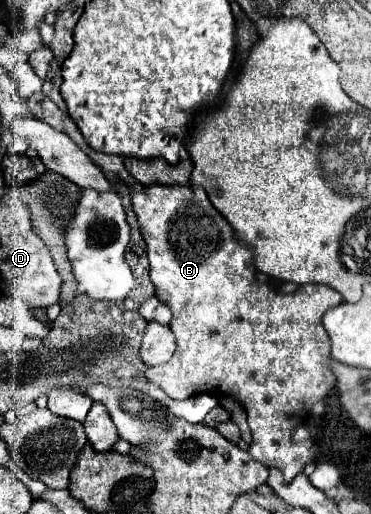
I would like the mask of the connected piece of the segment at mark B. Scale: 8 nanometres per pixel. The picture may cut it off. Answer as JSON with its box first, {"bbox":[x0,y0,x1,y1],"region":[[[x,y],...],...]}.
{"bbox":[130,185,342,481],"region":[[[150,185],[150,187],[142,187],[142,189],[136,189],[136,187],[130,187],[130,197],[132,197],[132,207],[134,207],[134,213],[138,217],[138,227],[140,227],[140,233],[142,233],[142,239],[146,241],[146,253],[148,253],[148,261],[150,261],[150,279],[156,287],[156,297],[166,303],[170,309],[172,309],[172,321],[170,321],[170,329],[174,331],[176,335],[176,343],[178,343],[178,349],[176,353],[172,355],[172,359],[164,365],[156,365],[156,367],[148,367],[148,381],[156,383],[168,397],[172,399],[188,399],[192,395],[198,395],[198,393],[206,393],[206,391],[220,391],[220,393],[228,393],[232,397],[236,397],[246,413],[248,413],[248,425],[252,429],[252,445],[250,445],[250,455],[268,465],[268,467],[278,467],[282,473],[284,473],[284,479],[290,481],[296,473],[300,473],[308,463],[314,461],[316,457],[316,443],[314,441],[306,441],[306,443],[294,443],[292,441],[292,431],[296,425],[304,423],[304,419],[308,417],[308,411],[312,407],[312,403],[324,399],[336,385],[336,375],[332,373],[332,367],[330,367],[330,341],[328,341],[328,335],[326,335],[326,329],[322,327],[322,317],[324,313],[328,311],[328,307],[336,307],[338,303],[342,303],[342,295],[338,291],[334,291],[332,287],[328,285],[314,285],[314,283],[308,283],[308,285],[300,285],[296,291],[300,293],[276,293],[272,291],[268,285],[262,285],[256,281],[254,277],[254,261],[252,261],[252,251],[236,241],[234,233],[232,233],[232,227],[228,225],[228,221],[214,209],[214,205],[210,203],[208,195],[204,193],[204,189],[200,187],[180,187],[180,185],[172,185],[172,187],[166,187],[166,185]]]}

